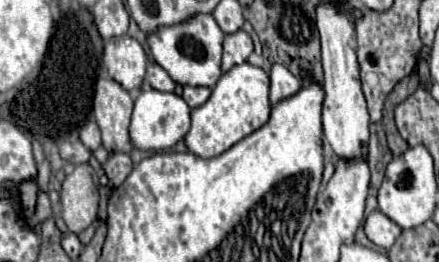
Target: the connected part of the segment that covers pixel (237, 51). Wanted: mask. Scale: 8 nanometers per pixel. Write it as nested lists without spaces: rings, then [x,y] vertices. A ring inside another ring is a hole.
[[[239,29],[237,33],[227,35],[223,41],[223,65],[221,65],[221,69],[229,71],[231,67],[245,63],[251,53],[253,53],[253,39],[249,37],[249,33]]]

